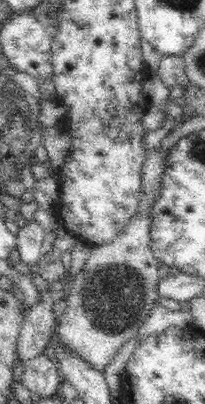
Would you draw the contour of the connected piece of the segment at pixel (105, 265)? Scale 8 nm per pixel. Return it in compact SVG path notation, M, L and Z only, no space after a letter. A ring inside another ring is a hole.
M158 149L150 151L146 156L141 179L141 193L137 213L130 221L130 225L123 229L123 233L114 238L114 241L104 245L92 246L84 269L73 277L72 288L68 291L68 296L64 299L67 302L65 313L57 317L57 339L59 343L73 349L84 361L87 361L96 371L102 371L119 349L129 340L138 335L143 321L148 317L151 307L161 300L158 292L159 263L150 249L150 215L155 194L161 185L161 176L167 161L166 153L159 153Z

